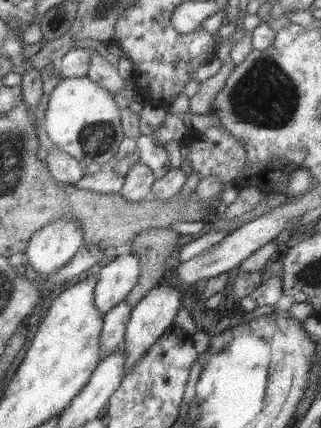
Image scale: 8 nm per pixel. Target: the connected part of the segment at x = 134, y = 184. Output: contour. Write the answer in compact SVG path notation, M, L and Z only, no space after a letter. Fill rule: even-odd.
M137 158L128 166L119 194L125 200L135 202L148 198L154 179L152 170Z

